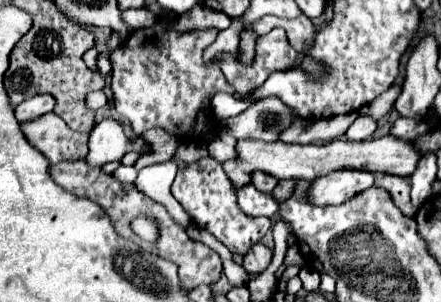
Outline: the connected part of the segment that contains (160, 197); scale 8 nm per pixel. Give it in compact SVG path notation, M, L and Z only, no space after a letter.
M168 160L168 162L162 162L162 164L152 164L152 166L146 166L138 172L138 178L136 178L134 184L140 192L150 196L152 200L164 204L168 208L168 212L172 214L172 218L180 226L188 228L192 224L192 218L182 210L182 206L172 198L172 192L170 192L170 186L176 178L176 170L178 170L176 160Z

